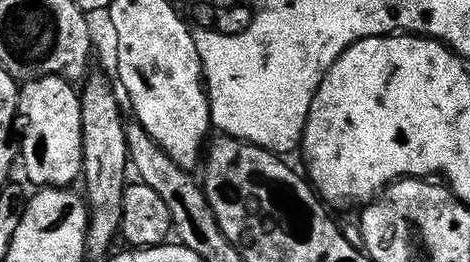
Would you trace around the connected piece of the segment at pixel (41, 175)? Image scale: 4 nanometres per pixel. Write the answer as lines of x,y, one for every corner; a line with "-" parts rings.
36,76
21,85
18,94
16,128
22,131
20,164
26,167
26,176
32,183
44,188
70,188
74,179
82,176
82,98
79,89
61,76

